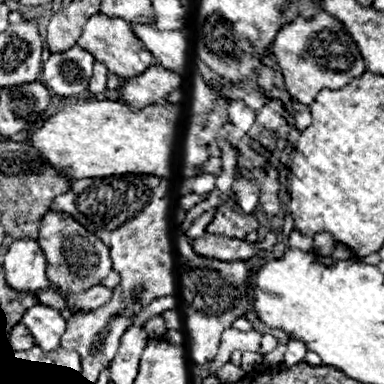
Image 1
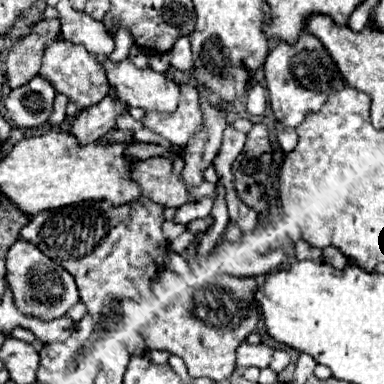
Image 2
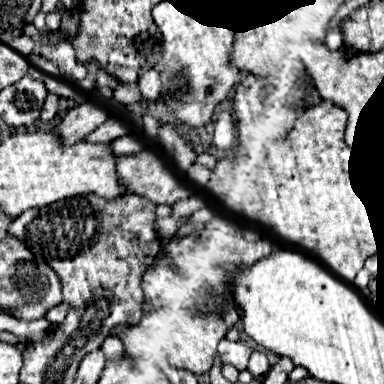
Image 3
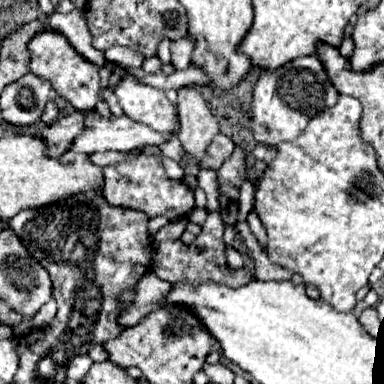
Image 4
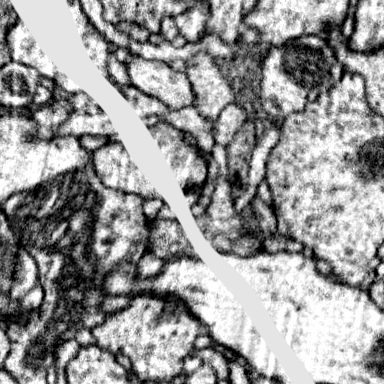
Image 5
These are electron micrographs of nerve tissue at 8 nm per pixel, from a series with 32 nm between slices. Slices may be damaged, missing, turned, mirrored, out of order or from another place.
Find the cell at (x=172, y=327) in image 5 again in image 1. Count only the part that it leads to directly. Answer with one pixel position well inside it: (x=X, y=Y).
(x=201, y=300)

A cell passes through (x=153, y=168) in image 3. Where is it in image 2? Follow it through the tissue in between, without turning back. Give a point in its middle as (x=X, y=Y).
(x=159, y=182)

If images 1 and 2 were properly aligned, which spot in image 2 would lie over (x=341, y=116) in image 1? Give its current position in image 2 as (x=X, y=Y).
(x=327, y=134)

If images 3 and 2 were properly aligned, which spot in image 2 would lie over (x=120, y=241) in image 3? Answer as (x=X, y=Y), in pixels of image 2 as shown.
(x=132, y=243)

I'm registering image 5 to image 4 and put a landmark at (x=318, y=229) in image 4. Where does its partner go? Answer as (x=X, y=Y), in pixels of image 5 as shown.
(x=330, y=199)

